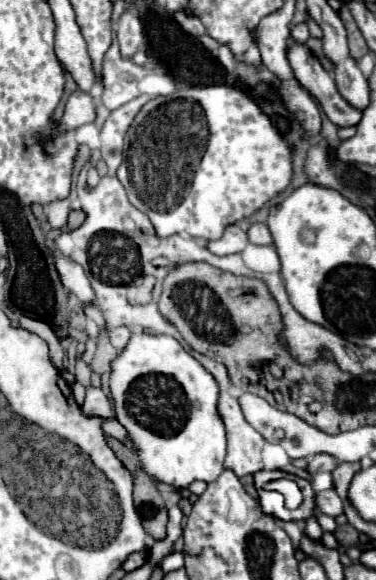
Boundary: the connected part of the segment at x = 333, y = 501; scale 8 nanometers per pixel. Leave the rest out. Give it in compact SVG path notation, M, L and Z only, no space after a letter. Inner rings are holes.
M323 490L323 492L315 492L315 508L321 510L327 516L339 516L343 512L341 508L341 500L337 496L337 492L331 490Z

